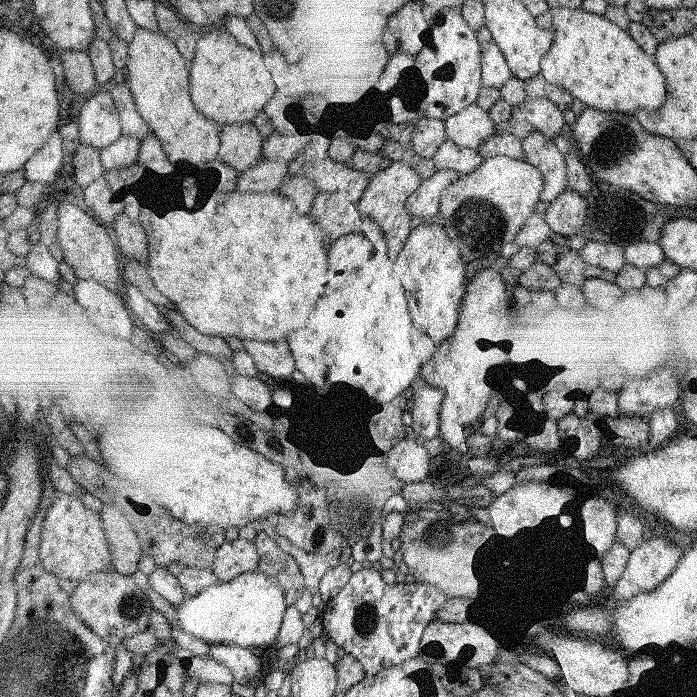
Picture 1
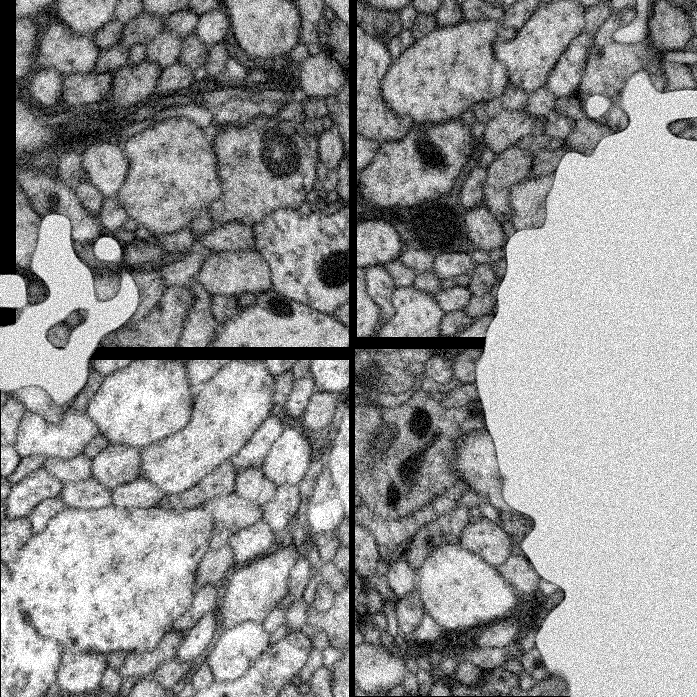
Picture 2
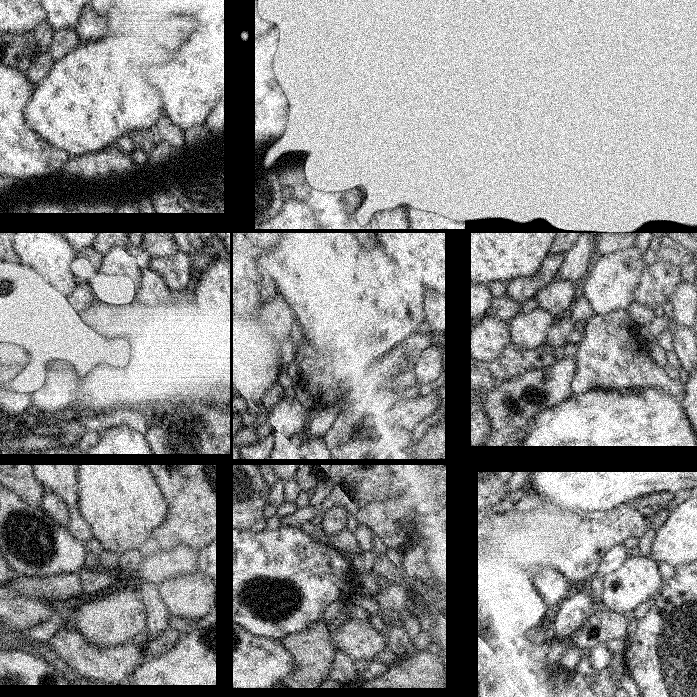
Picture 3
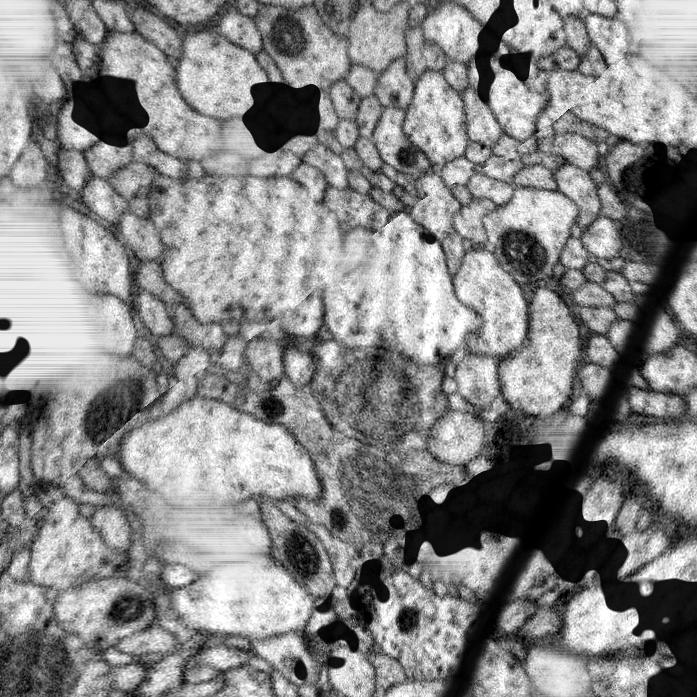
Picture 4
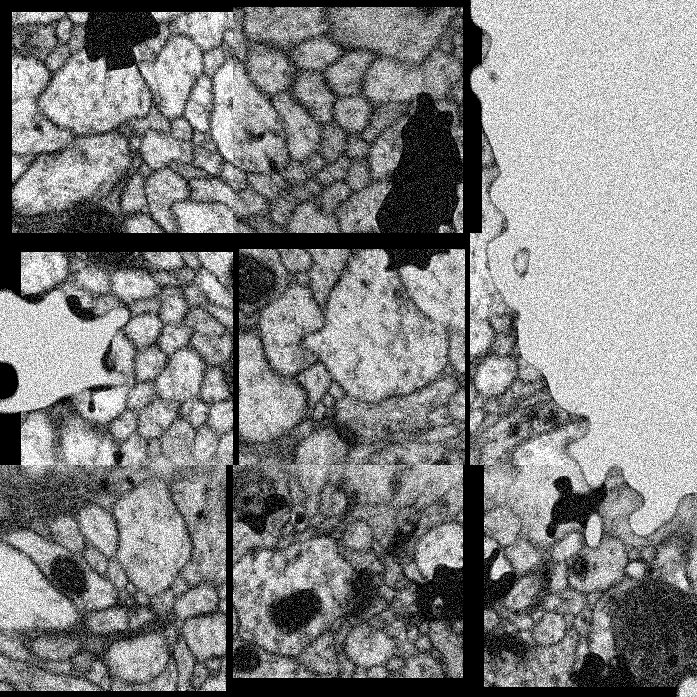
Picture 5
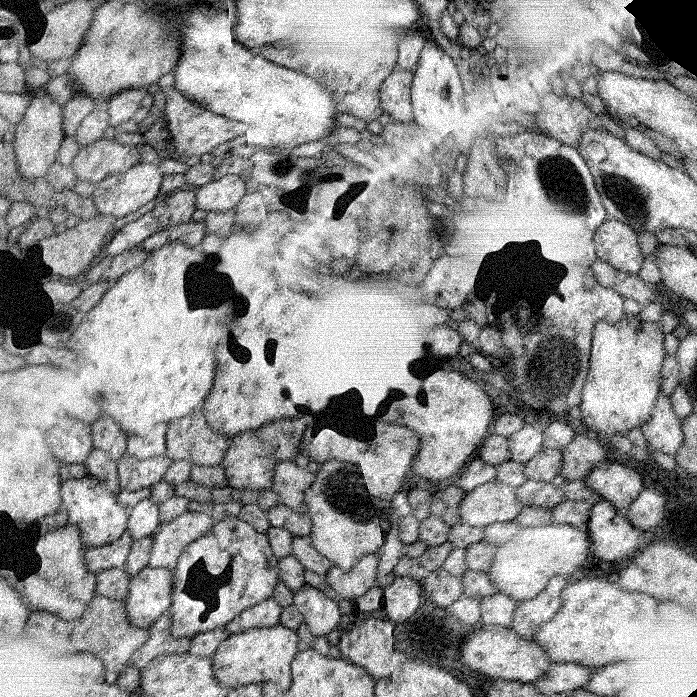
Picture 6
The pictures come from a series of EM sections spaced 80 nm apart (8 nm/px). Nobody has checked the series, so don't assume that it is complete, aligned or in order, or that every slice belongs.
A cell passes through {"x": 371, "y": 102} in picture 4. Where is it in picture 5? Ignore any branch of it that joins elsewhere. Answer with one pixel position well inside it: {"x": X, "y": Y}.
{"x": 310, "y": 92}

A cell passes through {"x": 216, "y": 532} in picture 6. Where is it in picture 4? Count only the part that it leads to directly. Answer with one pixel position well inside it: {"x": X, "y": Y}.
{"x": 437, "y": 125}

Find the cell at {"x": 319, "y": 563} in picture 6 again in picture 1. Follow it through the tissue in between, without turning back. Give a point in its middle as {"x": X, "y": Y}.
{"x": 508, "y": 145}

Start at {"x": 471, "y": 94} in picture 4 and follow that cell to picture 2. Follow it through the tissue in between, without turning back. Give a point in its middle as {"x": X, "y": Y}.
{"x": 563, "y": 79}

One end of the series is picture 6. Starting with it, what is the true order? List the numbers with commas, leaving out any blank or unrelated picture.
6, 3, 5, 2, 1, 4

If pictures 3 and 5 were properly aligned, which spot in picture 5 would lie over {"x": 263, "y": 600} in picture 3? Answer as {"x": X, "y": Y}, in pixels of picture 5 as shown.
{"x": 278, "y": 619}

